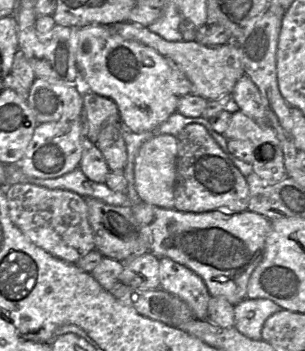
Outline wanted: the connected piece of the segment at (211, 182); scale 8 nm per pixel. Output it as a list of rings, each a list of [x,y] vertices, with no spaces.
[[[200,124],[187,125],[177,136],[176,183],[174,209],[182,212],[203,213],[248,210],[250,191],[246,177],[228,158],[207,129]]]

